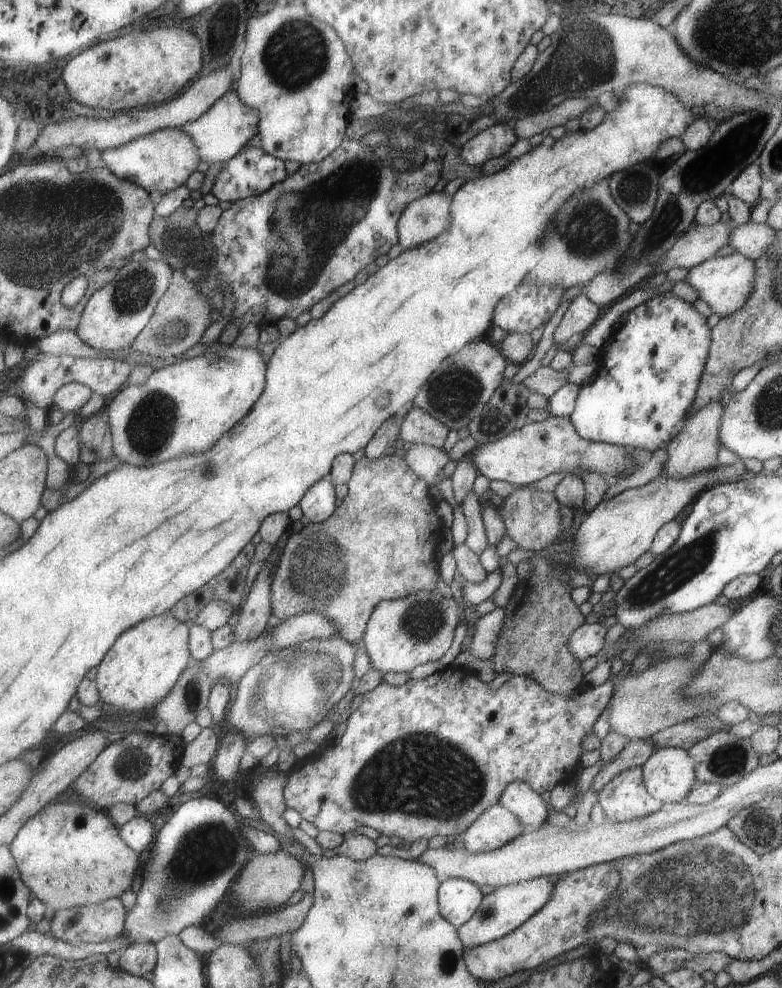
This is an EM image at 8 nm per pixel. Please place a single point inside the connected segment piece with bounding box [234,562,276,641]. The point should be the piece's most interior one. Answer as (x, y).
(253, 618)

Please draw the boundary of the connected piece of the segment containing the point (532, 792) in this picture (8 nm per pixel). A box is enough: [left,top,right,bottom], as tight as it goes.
[500,781,548,830]

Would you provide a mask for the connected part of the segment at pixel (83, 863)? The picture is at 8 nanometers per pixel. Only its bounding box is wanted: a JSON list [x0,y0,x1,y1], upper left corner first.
[9,800,139,912]

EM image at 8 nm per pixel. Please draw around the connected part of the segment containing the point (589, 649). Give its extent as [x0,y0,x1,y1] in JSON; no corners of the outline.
[567,623,606,662]

